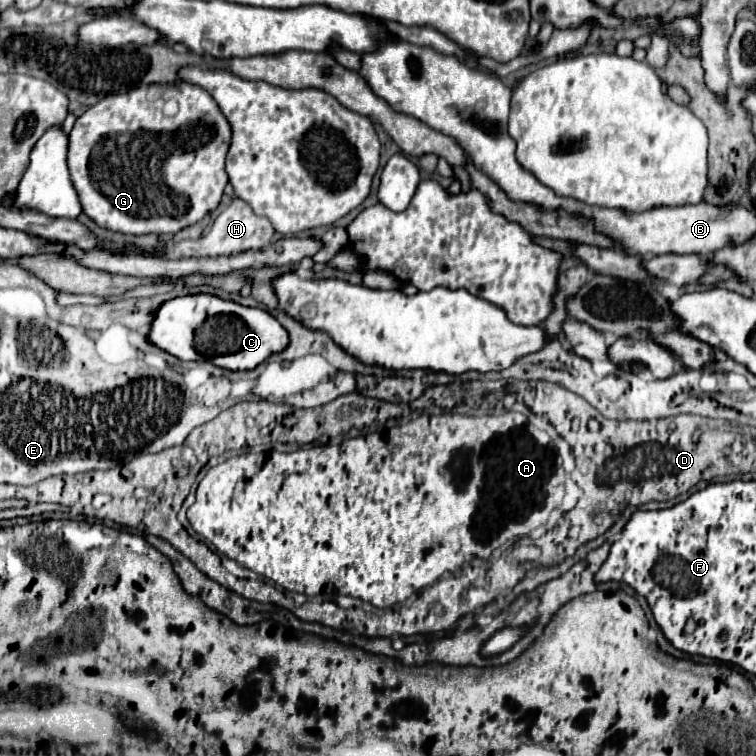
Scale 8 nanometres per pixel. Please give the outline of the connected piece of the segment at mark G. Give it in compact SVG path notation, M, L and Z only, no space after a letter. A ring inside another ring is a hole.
M173 83L173 85L155 85L157 89L141 87L131 89L129 93L109 95L101 99L97 105L87 109L77 121L69 135L69 173L73 187L79 195L83 211L101 227L119 231L119 233L131 233L131 235L147 235L147 233L177 233L199 219L203 219L207 213L211 213L223 195L223 189L227 185L227 173L225 173L225 155L231 145L231 125L221 113L215 99L199 85L193 83ZM175 99L179 105L179 111L175 115L165 115L163 107L165 101ZM193 123L199 123L201 129L189 131L185 145L181 147L175 141L175 131L187 131ZM107 137L117 137L115 147L105 147ZM155 139L155 147L147 145L147 141Z

